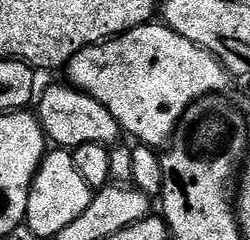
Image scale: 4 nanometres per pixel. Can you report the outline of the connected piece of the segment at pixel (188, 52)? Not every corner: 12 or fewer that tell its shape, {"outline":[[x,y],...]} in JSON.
{"outline":[[164,22],[71,57],[68,82],[161,149],[225,93],[210,51]]}

